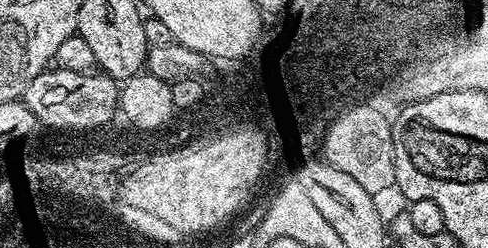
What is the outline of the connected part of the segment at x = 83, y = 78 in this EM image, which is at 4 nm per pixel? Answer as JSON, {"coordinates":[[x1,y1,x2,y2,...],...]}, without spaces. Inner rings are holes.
{"coordinates":[[61,68,44,71,29,83,23,92,21,101,27,105,40,126,48,125,51,129,92,129,99,122,110,117,115,96,120,93,120,86,115,78,99,71,78,73,75,70]]}

